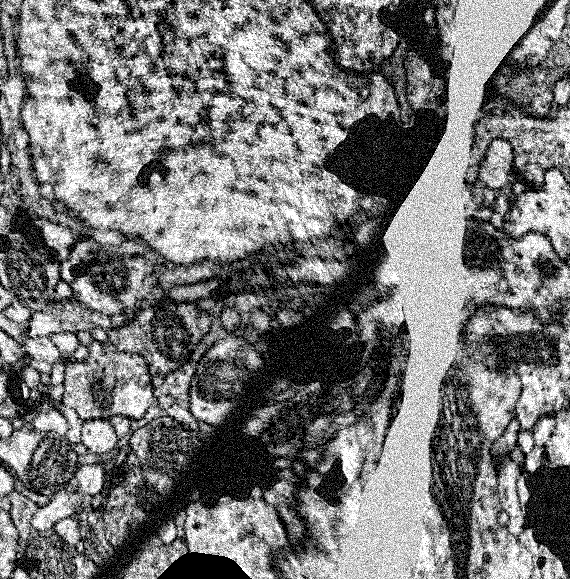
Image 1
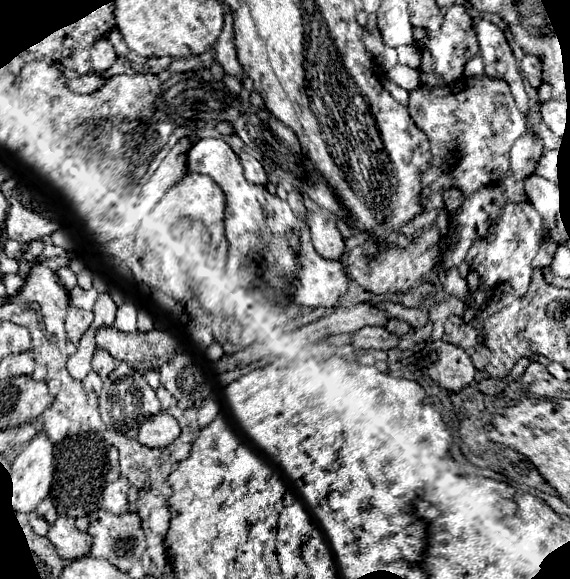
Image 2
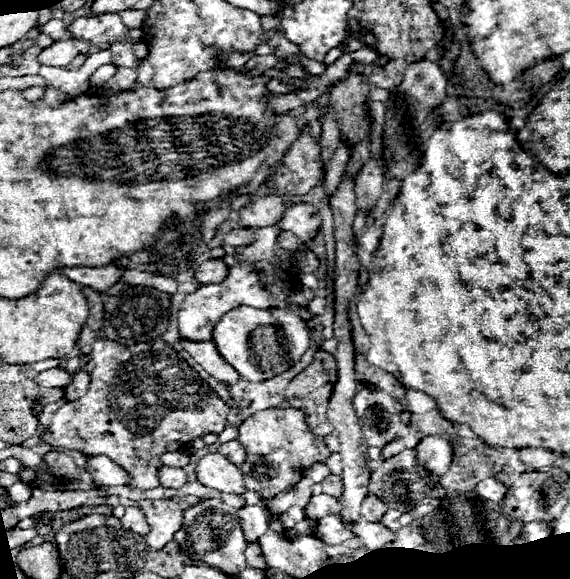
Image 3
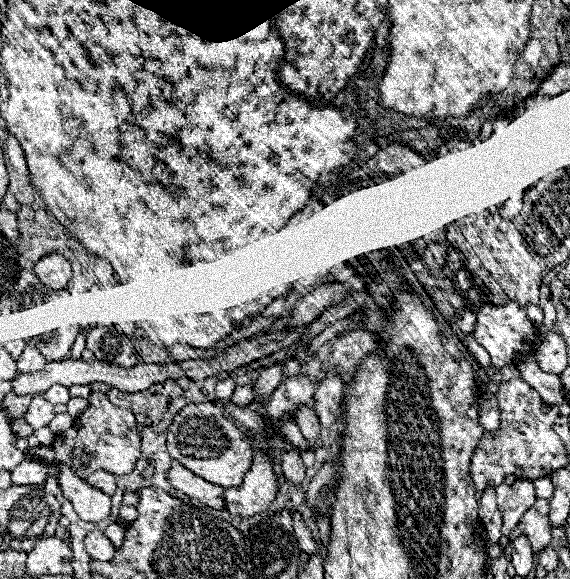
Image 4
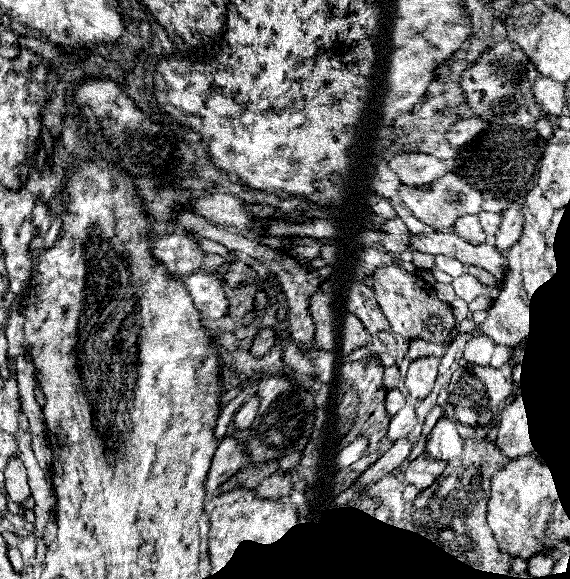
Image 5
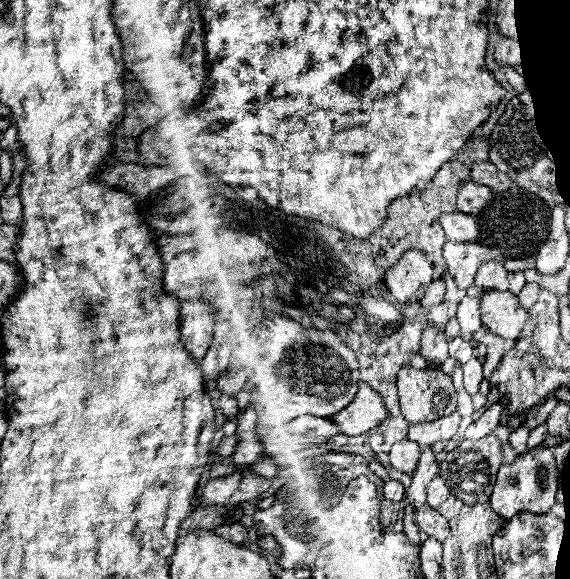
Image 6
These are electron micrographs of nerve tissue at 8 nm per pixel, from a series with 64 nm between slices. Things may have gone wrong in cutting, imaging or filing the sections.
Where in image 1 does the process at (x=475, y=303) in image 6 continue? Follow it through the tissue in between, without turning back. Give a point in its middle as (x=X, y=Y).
(x=65, y=342)

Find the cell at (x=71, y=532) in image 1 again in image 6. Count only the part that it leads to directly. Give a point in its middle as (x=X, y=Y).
(x=431, y=521)

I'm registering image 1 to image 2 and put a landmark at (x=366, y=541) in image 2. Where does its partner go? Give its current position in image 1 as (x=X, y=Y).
(x=285, y=32)

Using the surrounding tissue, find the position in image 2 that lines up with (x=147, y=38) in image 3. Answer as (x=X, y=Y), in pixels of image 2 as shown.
(x=457, y=83)

